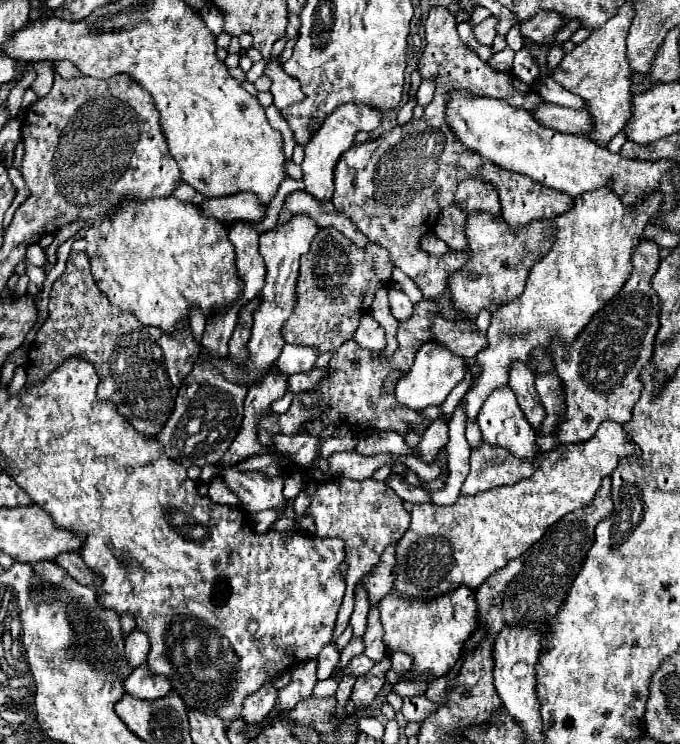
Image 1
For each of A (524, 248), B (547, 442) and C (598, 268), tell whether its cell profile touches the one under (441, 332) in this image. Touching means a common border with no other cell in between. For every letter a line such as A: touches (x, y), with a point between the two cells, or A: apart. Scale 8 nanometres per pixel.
A: touches (466, 320)
B: apart
C: touches (483, 347)

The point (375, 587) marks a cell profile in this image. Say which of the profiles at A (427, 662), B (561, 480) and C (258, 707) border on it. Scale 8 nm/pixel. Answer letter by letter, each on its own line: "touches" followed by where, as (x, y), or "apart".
A: touches (384, 596)
B: touches (394, 566)
C: apart

